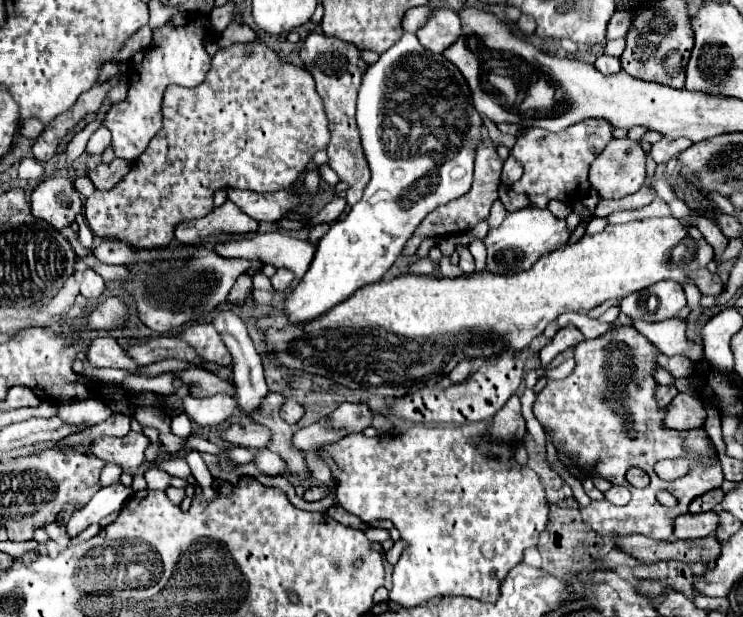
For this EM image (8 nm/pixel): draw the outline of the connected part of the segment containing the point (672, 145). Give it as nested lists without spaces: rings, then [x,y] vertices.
[[[667,138],[655,142],[651,146],[651,158],[657,162],[657,164],[663,164],[667,162],[671,156],[677,156],[679,152],[683,152],[685,148],[691,146],[691,140],[689,138],[675,138],[671,142],[667,142]]]

